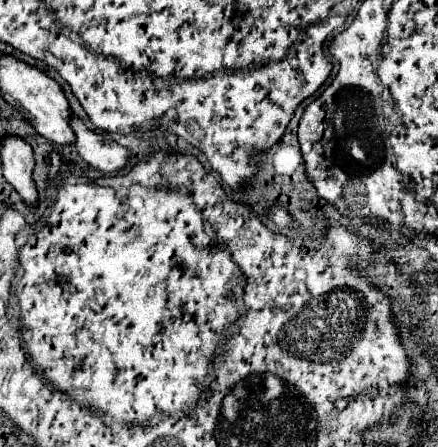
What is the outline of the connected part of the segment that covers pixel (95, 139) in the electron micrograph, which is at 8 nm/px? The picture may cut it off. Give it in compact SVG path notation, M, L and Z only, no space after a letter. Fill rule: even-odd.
M72 117L70 123L76 133L76 149L88 165L104 173L116 173L128 165L130 149L106 139L102 133L90 131L78 117Z

